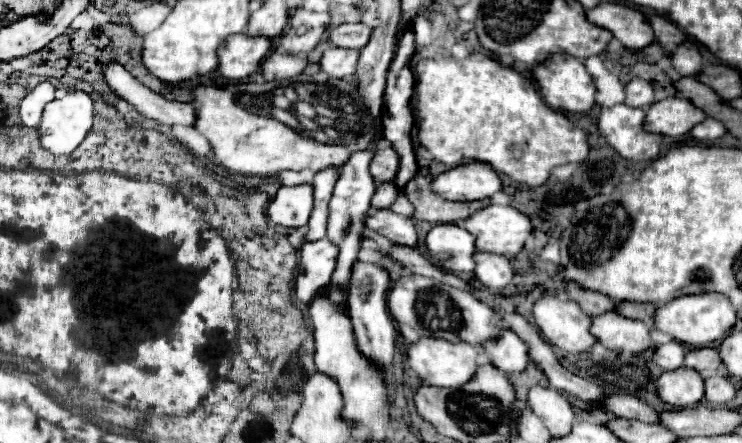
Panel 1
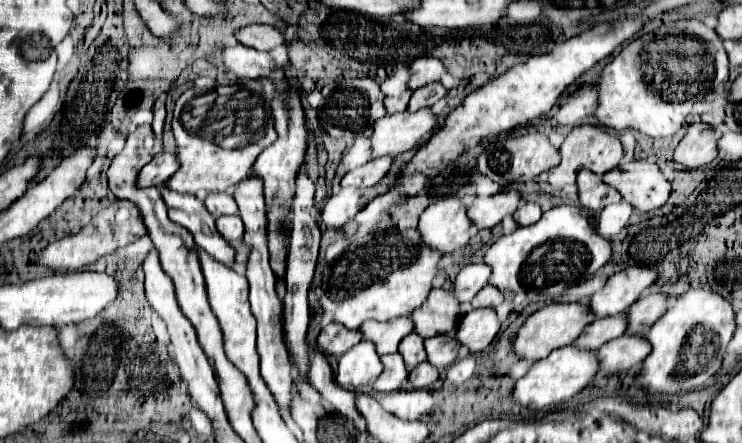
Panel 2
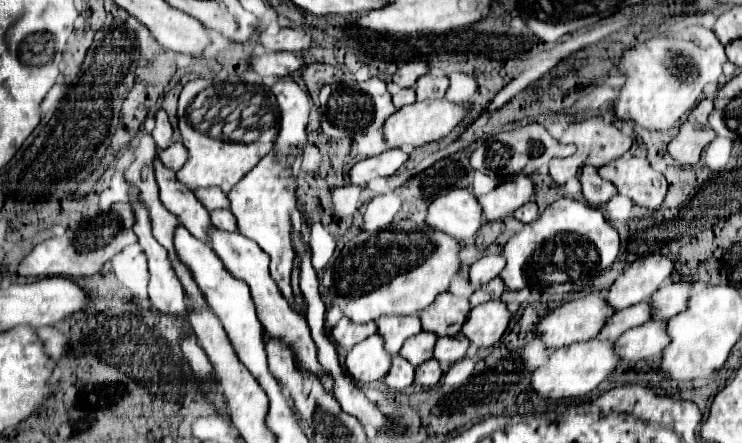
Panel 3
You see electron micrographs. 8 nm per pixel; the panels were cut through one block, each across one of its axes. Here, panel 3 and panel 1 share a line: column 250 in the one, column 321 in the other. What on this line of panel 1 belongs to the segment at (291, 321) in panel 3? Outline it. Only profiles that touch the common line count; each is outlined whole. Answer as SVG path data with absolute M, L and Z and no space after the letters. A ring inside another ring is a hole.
M328 238L302 244L298 270L304 278L296 278L296 298L300 302L310 304L314 296L328 286L336 268L336 256L338 246L334 246Z

